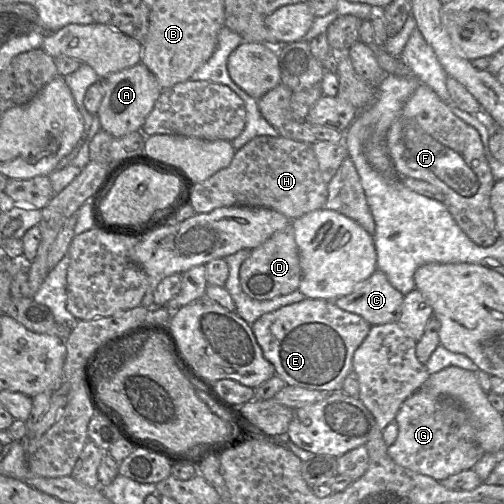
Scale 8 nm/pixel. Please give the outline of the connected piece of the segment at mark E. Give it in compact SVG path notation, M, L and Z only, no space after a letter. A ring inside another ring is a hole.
M305 298L262 315L251 327L265 359L274 366L276 375L286 385L331 393L342 391L344 379L353 369L353 355L368 335L371 325L361 316L340 309L333 301Z

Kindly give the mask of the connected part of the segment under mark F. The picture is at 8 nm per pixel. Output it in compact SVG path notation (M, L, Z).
M420 84L409 97L392 123L387 134L388 150L401 177L411 177L438 187L443 194L443 204L462 231L477 245L489 247L500 237L490 206L494 185L489 163L478 131L451 111L447 104L427 85Z

